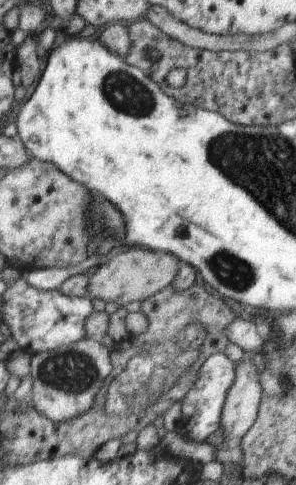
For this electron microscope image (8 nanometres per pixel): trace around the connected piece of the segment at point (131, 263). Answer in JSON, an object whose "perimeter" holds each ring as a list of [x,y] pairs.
{"perimeter":[[[134,246],[113,255],[109,261],[92,270],[89,297],[92,300],[98,298],[105,302],[122,303],[122,305],[132,303],[132,301],[145,302],[165,287],[172,285],[182,264],[179,257],[172,252]]]}

